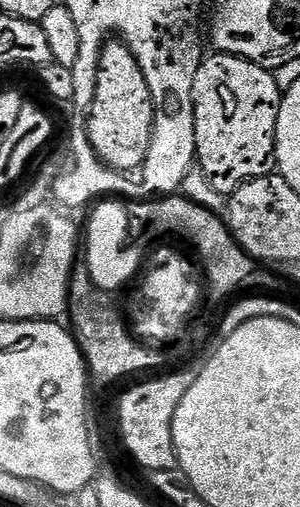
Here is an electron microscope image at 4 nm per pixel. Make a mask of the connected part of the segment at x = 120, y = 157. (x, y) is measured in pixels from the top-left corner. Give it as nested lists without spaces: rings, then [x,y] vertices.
[[[113,37],[106,40],[101,47],[100,61],[97,62],[95,97],[86,118],[86,131],[89,143],[95,149],[97,158],[105,166],[122,173],[131,173],[140,170],[145,163],[153,136],[154,103],[150,87],[143,77],[138,59],[131,53],[129,46],[120,39]]]

